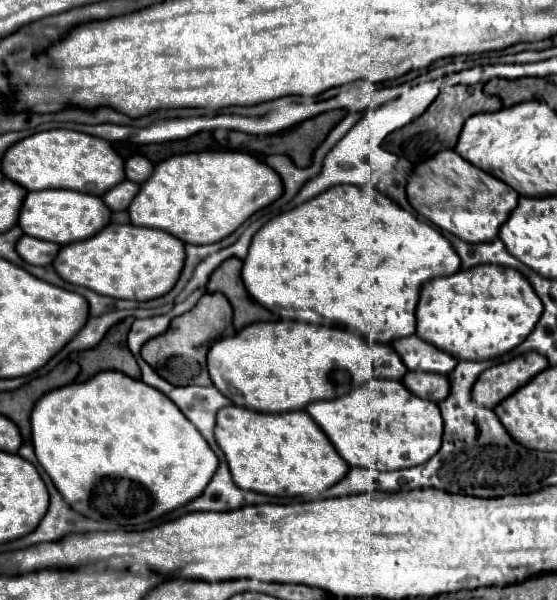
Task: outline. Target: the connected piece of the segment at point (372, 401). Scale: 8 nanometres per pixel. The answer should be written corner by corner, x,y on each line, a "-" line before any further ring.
370,379
344,397
314,401
306,411
352,467
360,465
374,471
396,471
422,465
438,453
442,443
442,417
438,405
412,395
400,381

